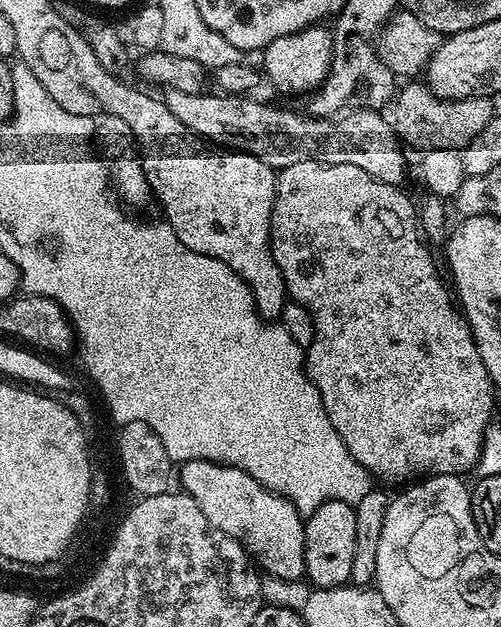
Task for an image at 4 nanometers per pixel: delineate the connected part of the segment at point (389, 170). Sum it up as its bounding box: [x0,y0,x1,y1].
[162,88,408,186]

